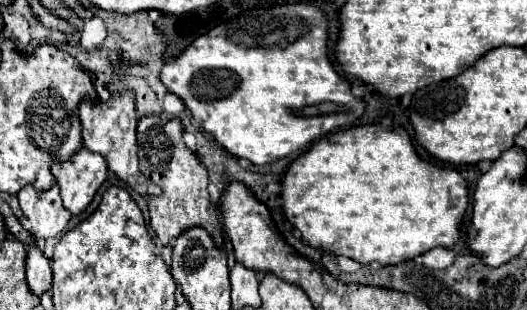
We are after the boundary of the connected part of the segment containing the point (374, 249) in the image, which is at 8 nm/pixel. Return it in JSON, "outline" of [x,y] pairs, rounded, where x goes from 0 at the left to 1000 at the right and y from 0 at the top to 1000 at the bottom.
{"outline":[[[706,400],[622,432],[543,542],[535,600],[543,703],[573,748],[573,768],[596,800],[660,826],[683,852],[717,845],[740,858],[782,839],[827,794],[858,800],[873,774],[873,729],[888,665],[888,606],[877,561],[801,516],[763,406],[725,413]]]}

